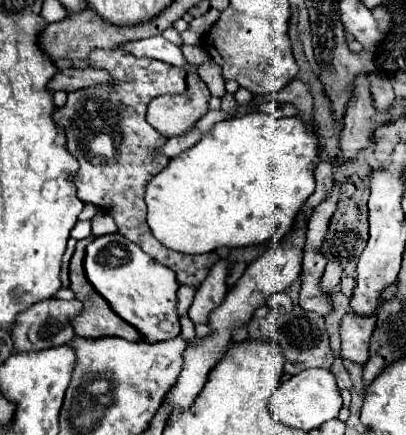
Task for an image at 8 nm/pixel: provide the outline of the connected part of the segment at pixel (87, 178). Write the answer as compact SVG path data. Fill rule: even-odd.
M111 48L111 50L95 50L91 54L91 66L93 68L105 68L115 84L113 86L93 86L93 88L87 88L87 90L77 90L77 92L69 92L67 96L67 104L65 108L59 108L55 110L53 118L59 126L63 126L65 134L67 134L67 148L71 150L71 154L75 154L75 158L79 160L81 168L75 176L75 186L77 186L77 198L83 200L83 202L89 202L89 204L95 204L99 206L101 210L105 210L107 214L113 216L113 220L117 222L119 226L119 232L131 240L133 244L137 244L139 248L145 250L145 254L149 254L153 260L157 260L159 264L171 268L175 274L177 274L177 280L179 284L189 284L193 288L197 288L209 274L211 266L215 262L219 262L219 256L217 252L209 252L209 254L197 254L197 256L191 256L191 254L181 254L181 252L173 252L169 248L165 248L159 240L153 238L149 226L147 226L147 206L145 206L145 186L149 184L149 180L153 176L157 176L165 166L168 165L169 159L163 154L155 154L155 150L161 150L163 144L165 144L165 136L159 134L153 126L147 124L145 120L145 112L147 112L147 104L161 96L161 94L181 94L185 90L185 72L177 66L171 66L171 64L163 64L159 60L145 60L145 58L135 58L127 52L121 52L117 48ZM99 134L107 134L111 140L113 140L113 146L115 150L97 150L95 148L95 142L97 142L97 136Z

